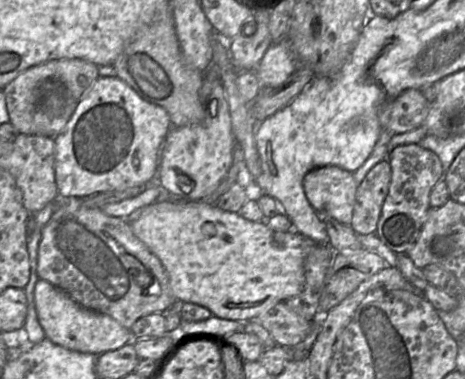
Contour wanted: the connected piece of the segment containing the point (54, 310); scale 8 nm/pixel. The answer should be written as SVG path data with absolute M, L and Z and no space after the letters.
M39 278L34 288L34 302L45 336L67 349L100 355L115 350L133 339L130 329L107 314L81 306L65 291Z

